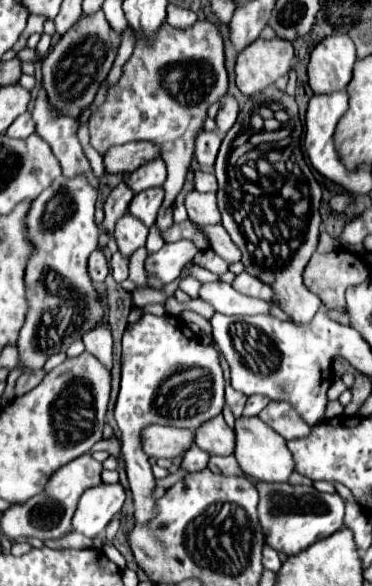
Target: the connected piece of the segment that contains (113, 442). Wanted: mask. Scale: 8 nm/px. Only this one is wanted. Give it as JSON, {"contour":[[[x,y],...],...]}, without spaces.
{"contour":[[[112,436],[110,439],[101,439],[98,441],[90,450],[90,453],[93,453],[95,451],[104,450],[107,451],[110,455],[113,455],[114,457],[117,457],[121,465],[124,464],[121,447],[119,444],[119,441],[116,439],[115,436]]]}

